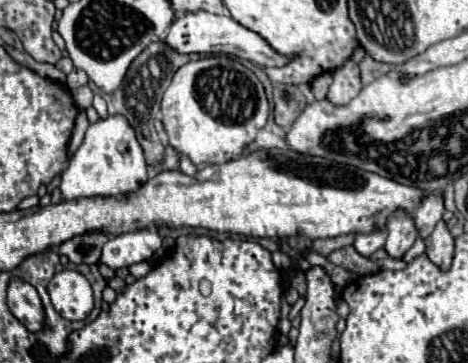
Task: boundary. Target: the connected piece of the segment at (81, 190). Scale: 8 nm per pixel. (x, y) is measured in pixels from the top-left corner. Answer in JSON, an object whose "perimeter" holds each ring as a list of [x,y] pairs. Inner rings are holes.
{"perimeter":[[[108,114],[92,122],[86,130],[84,142],[68,162],[68,168],[62,174],[62,198],[92,198],[92,196],[114,196],[134,192],[148,180],[146,158],[142,146],[138,144],[136,130],[128,124],[122,114]]]}

